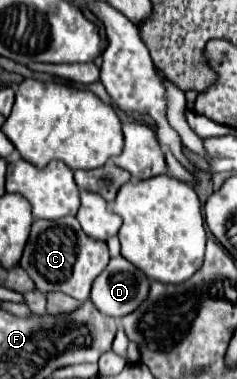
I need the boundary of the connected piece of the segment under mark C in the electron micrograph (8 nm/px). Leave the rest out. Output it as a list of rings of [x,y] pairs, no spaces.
[[[61,217],[57,221],[37,219],[31,227],[31,235],[21,257],[21,267],[35,281],[39,291],[43,293],[61,291],[79,301],[89,299],[91,283],[107,267],[107,263],[109,263],[107,243],[85,235],[75,217]]]

